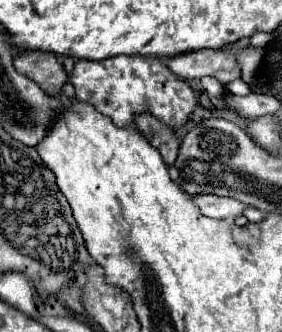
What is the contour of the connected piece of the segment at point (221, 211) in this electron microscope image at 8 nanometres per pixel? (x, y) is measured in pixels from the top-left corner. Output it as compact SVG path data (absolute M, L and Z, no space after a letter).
M216 194L192 196L192 202L198 206L200 214L204 214L208 218L216 218L216 220L236 218L246 208L246 204L242 204L234 198L224 198L224 196L216 196Z

